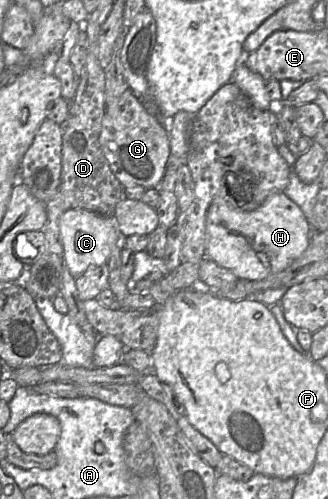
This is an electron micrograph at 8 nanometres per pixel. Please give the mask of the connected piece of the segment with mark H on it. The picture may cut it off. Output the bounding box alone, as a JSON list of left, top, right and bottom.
[206,192,312,280]

